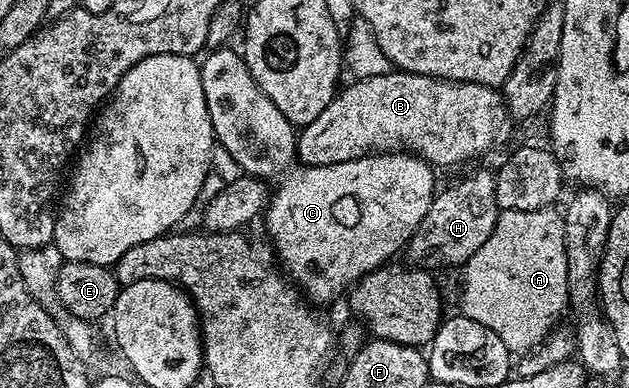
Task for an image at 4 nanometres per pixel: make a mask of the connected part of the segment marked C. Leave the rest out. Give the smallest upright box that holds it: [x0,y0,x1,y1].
[200,47,438,307]

